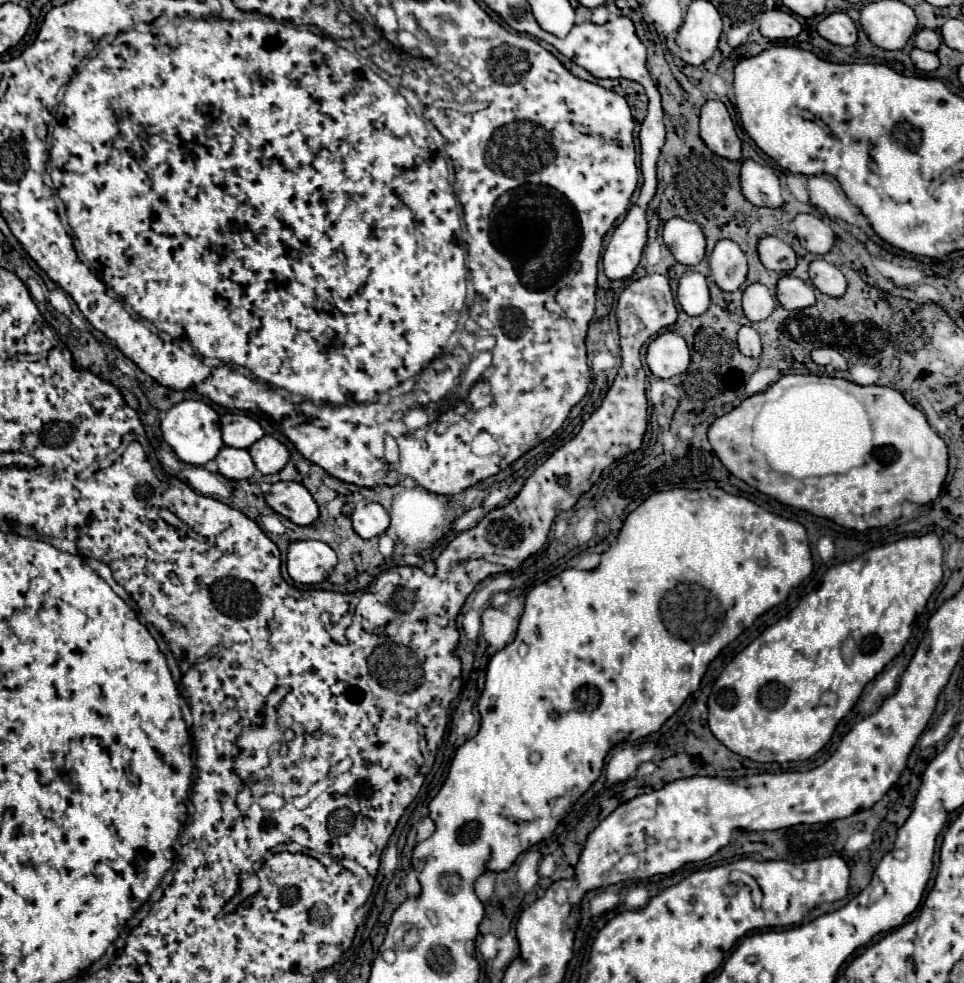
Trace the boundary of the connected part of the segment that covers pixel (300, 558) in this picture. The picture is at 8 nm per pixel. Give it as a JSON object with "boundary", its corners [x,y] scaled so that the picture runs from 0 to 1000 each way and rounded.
{"boundary":[[[329,549],[304,551],[298,564],[298,582],[308,594],[331,594],[339,590],[350,576],[348,562]]]}

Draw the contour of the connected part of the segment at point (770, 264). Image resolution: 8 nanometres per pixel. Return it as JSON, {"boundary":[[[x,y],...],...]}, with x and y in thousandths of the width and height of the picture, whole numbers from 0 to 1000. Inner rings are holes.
{"boundary":[[[796,240],[787,246],[785,250],[787,254],[787,262],[789,269],[796,275],[804,275],[804,277],[821,277],[827,271],[827,260],[823,256],[823,252],[818,248],[814,248],[812,244],[804,242],[804,240]]]}

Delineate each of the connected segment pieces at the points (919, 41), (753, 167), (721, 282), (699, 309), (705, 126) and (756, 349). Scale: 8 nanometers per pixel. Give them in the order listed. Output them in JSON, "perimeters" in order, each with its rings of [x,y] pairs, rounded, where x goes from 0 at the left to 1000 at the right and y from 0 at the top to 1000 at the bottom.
{"perimeters":[[[[955,28],[949,37],[949,47],[955,49],[955,51],[964,51],[964,53],[972,53],[976,41],[974,41],[974,35],[970,31],[962,31],[962,28]]],[[[773,163],[769,171],[769,195],[781,210],[796,210],[796,212],[810,212],[814,208],[810,199],[810,187],[802,173]]],[[[746,244],[735,260],[735,273],[742,289],[752,297],[762,297],[775,281],[775,260],[758,244]]],[[[713,279],[704,285],[702,305],[715,321],[727,321],[735,313],[735,293],[729,279]]],[[[735,102],[727,110],[727,142],[744,159],[769,163],[769,142],[748,102]]],[[[769,332],[769,336],[767,336],[767,356],[773,362],[789,362],[787,340],[779,332]]]]}

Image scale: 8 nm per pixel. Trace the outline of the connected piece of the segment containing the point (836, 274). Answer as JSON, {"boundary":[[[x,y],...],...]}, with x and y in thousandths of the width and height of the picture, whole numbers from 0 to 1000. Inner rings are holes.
{"boundary":[[[854,262],[841,267],[839,285],[848,295],[852,295],[854,299],[864,301],[864,303],[874,301],[879,295],[879,285],[877,285],[874,277],[866,269],[856,267]]]}

